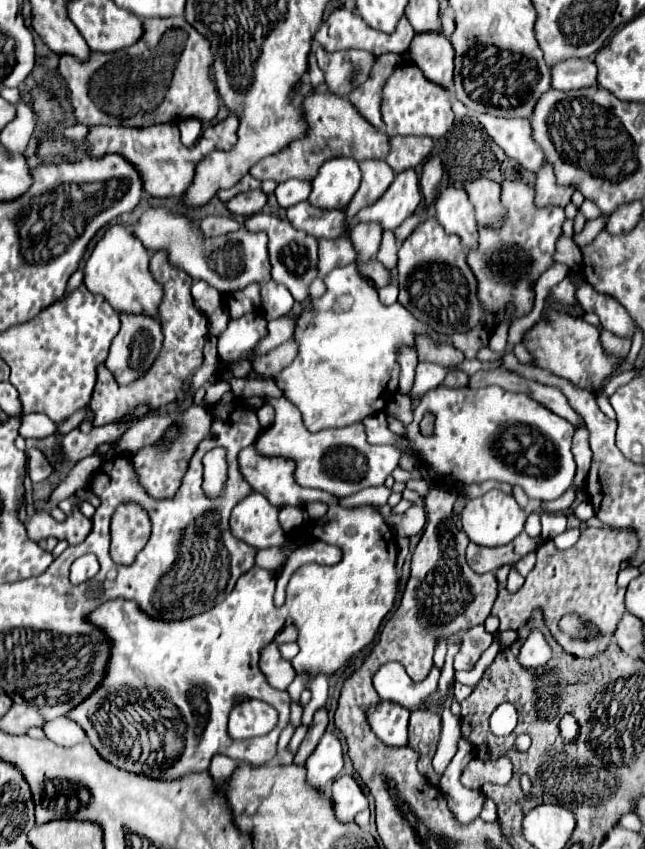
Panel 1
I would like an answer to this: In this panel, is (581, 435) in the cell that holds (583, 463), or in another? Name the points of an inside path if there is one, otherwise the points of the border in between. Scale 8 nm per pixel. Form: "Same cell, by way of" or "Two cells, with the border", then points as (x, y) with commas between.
Same cell, by way of (582, 449)

